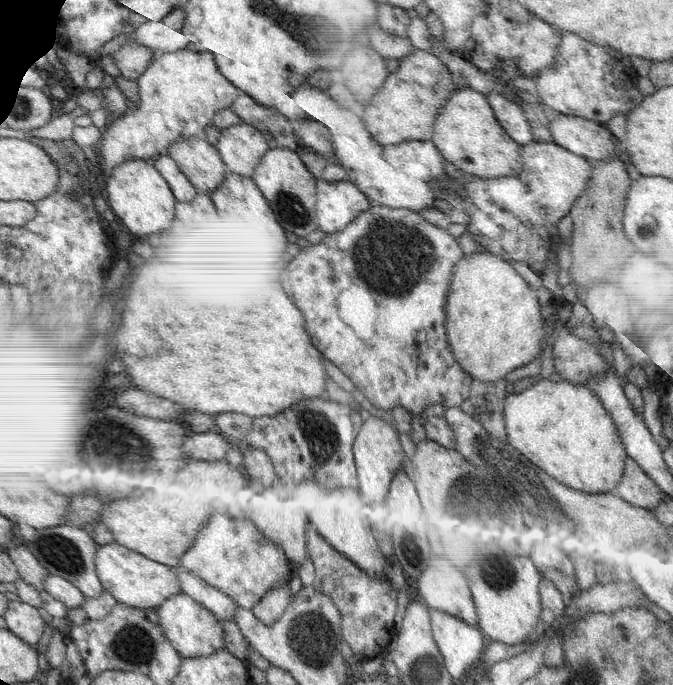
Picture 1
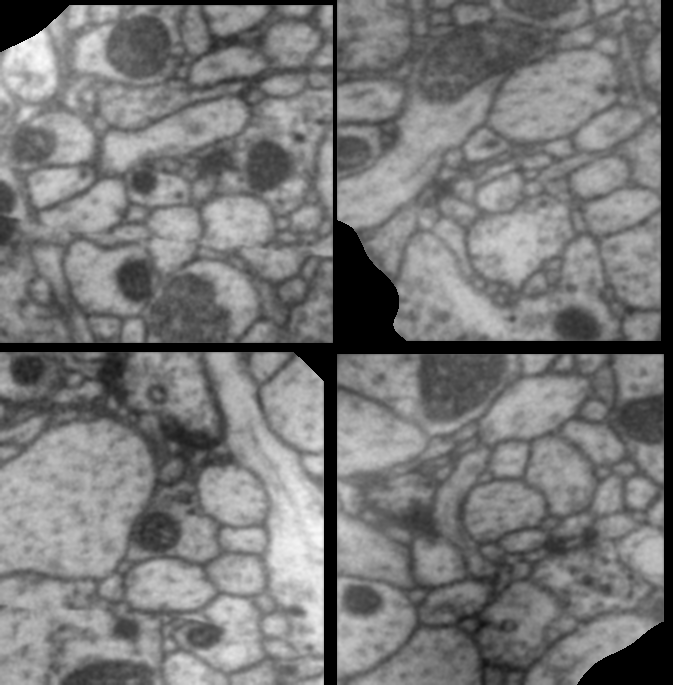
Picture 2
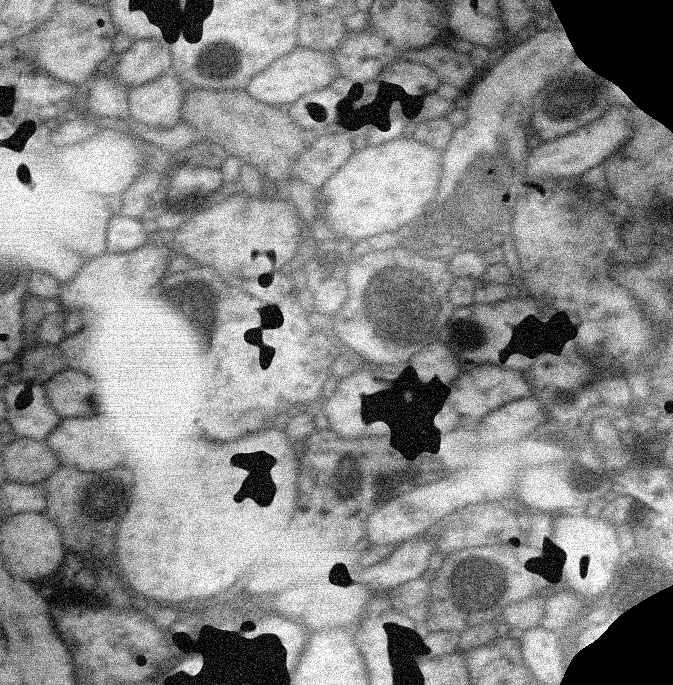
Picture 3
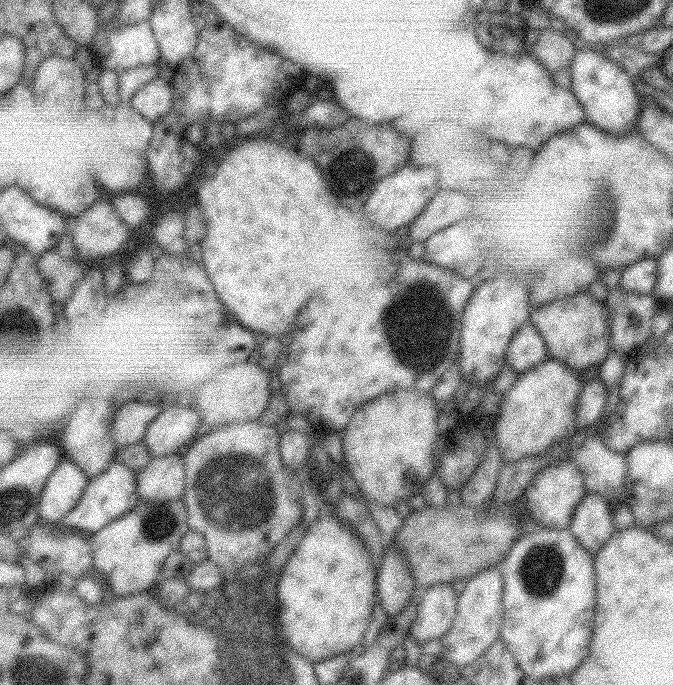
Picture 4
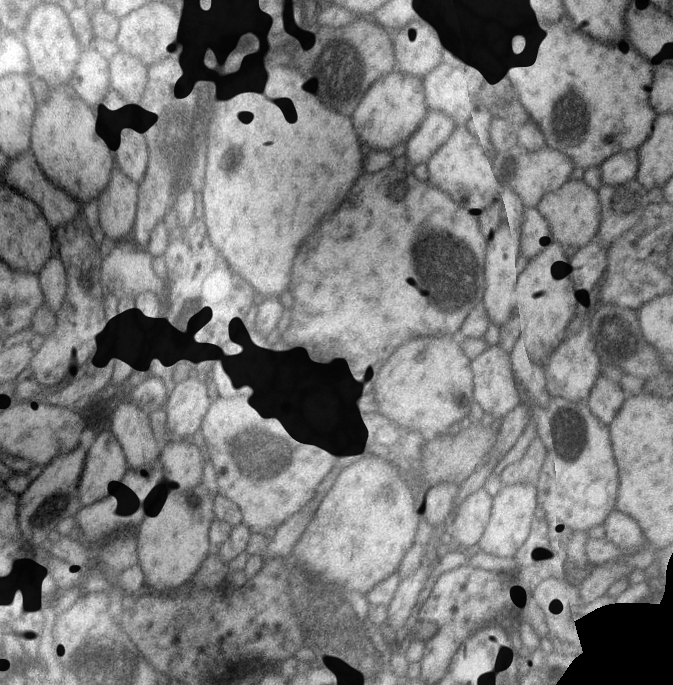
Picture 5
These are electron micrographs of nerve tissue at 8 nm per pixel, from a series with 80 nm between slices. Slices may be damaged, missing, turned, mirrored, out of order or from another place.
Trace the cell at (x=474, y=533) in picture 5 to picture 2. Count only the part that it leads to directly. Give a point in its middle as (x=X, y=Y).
(x=606, y=173)

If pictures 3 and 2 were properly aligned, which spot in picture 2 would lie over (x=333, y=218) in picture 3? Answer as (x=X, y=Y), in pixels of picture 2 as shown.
(x=601, y=73)

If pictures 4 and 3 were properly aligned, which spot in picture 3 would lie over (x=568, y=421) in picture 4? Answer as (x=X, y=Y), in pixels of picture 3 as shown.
(x=104, y=136)

